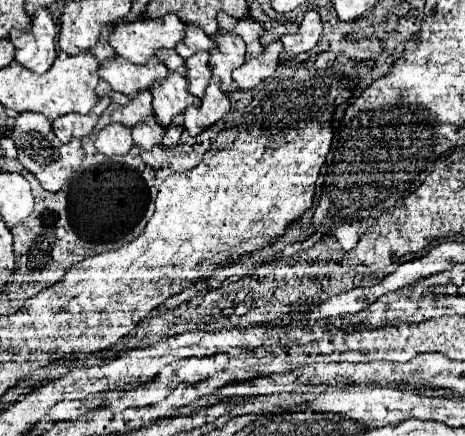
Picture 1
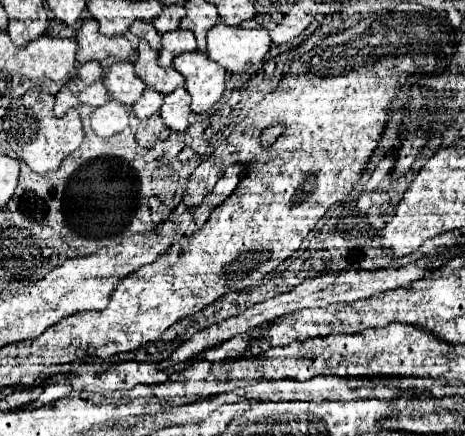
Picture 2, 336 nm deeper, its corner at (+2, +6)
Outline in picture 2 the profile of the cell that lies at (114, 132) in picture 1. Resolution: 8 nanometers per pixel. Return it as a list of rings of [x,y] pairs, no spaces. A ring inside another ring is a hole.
[[[110,99],[102,107],[96,107],[90,115],[92,129],[100,137],[112,137],[120,133],[124,127],[128,127],[128,117],[130,117],[130,109],[114,99]]]

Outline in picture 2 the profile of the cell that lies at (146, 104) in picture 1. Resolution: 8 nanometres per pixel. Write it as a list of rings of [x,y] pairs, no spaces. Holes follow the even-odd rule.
[[[120,61],[118,65],[112,65],[102,81],[110,99],[116,99],[126,107],[132,107],[146,87],[144,81],[134,75],[134,67],[130,61]]]

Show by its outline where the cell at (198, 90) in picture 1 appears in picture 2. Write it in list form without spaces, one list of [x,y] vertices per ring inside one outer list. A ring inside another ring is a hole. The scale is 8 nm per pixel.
[[[174,29],[170,33],[162,35],[162,49],[158,51],[158,65],[172,67],[172,61],[176,55],[196,51],[196,39],[194,33],[184,29]]]

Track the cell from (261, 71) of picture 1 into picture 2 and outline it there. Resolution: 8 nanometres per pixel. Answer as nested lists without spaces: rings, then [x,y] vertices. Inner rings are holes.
[[[220,23],[210,29],[206,41],[208,57],[230,73],[248,73],[260,67],[270,49],[268,31],[262,27],[242,29]]]

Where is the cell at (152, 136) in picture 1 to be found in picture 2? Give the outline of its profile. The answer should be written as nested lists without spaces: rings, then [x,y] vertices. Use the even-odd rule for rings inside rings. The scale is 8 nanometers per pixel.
[[[146,87],[142,97],[134,103],[134,113],[138,115],[138,119],[148,119],[150,115],[154,115],[160,107],[162,107],[162,101],[164,101],[164,95],[158,93],[156,89],[150,89]]]

